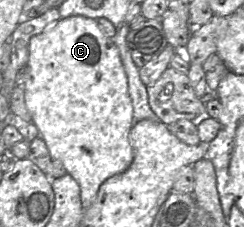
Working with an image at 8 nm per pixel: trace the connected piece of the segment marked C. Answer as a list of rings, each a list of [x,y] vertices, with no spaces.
[[[71,16],[60,18],[51,27],[31,38],[29,43],[29,56],[26,66],[28,77],[24,85],[26,105],[31,113],[32,121],[39,130],[39,136],[45,141],[52,159],[59,160],[80,186],[81,203],[84,210],[95,202],[100,186],[110,177],[126,171],[133,159],[134,151],[129,141],[130,130],[133,126],[133,105],[128,93],[127,75],[122,65],[117,46],[111,38],[106,37],[96,20]]]

